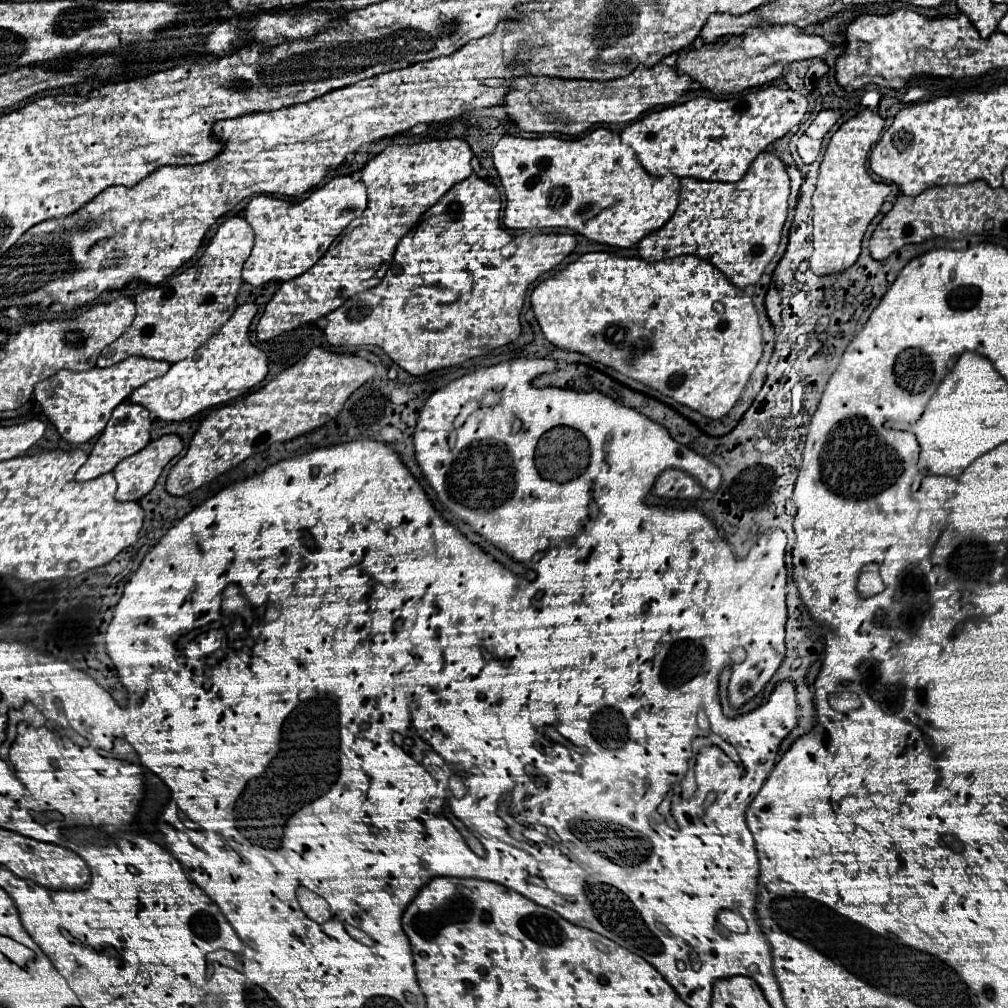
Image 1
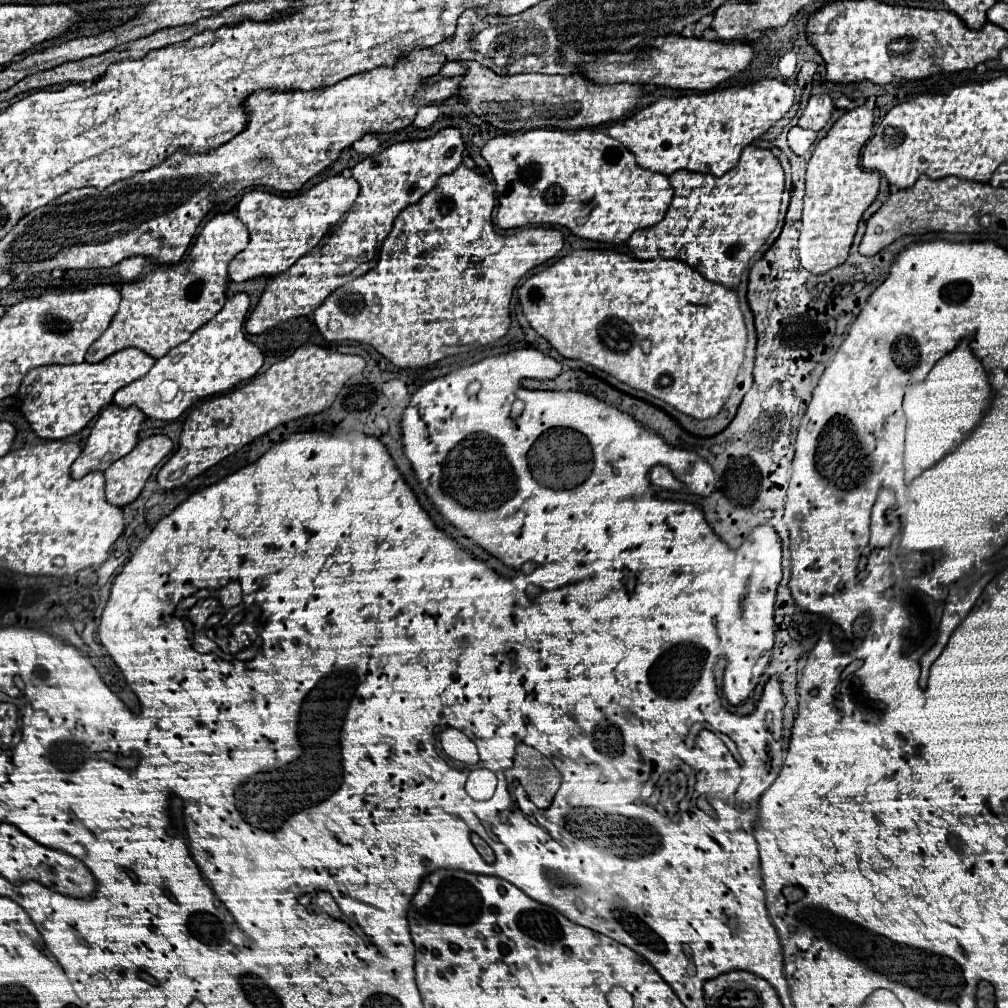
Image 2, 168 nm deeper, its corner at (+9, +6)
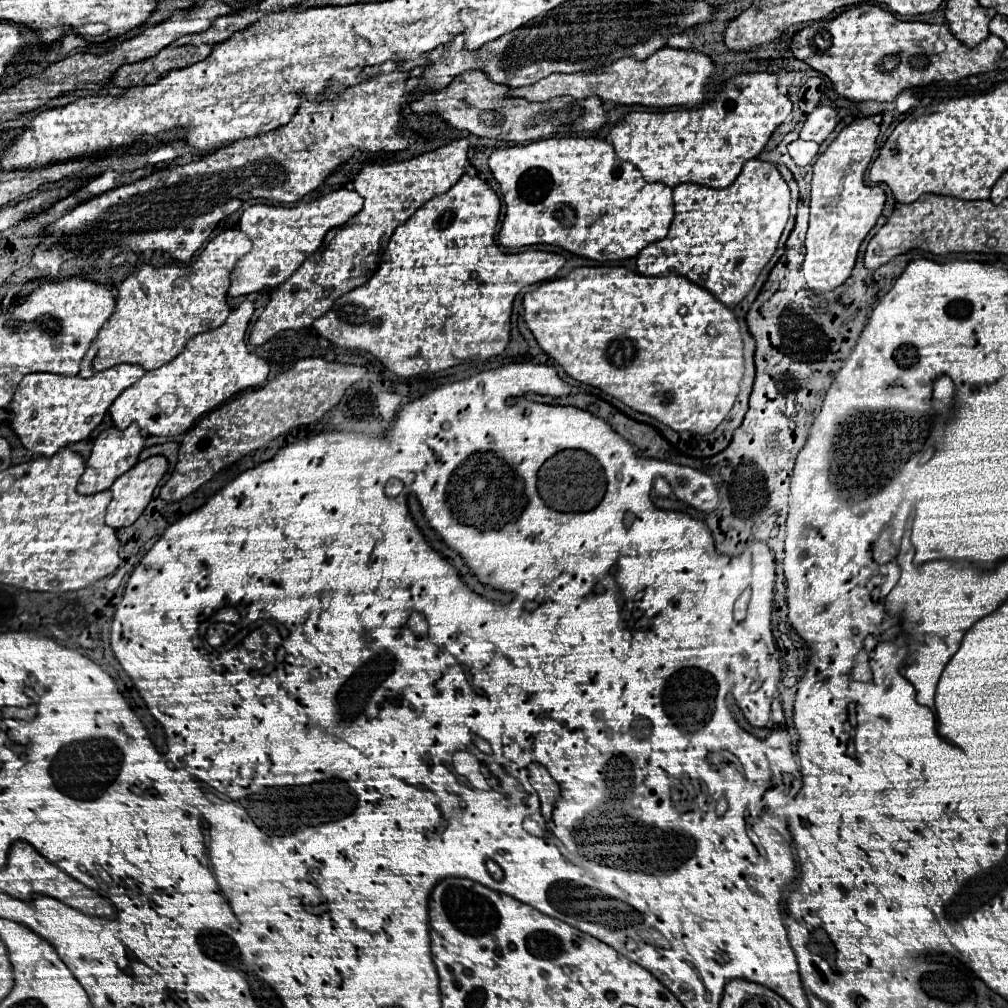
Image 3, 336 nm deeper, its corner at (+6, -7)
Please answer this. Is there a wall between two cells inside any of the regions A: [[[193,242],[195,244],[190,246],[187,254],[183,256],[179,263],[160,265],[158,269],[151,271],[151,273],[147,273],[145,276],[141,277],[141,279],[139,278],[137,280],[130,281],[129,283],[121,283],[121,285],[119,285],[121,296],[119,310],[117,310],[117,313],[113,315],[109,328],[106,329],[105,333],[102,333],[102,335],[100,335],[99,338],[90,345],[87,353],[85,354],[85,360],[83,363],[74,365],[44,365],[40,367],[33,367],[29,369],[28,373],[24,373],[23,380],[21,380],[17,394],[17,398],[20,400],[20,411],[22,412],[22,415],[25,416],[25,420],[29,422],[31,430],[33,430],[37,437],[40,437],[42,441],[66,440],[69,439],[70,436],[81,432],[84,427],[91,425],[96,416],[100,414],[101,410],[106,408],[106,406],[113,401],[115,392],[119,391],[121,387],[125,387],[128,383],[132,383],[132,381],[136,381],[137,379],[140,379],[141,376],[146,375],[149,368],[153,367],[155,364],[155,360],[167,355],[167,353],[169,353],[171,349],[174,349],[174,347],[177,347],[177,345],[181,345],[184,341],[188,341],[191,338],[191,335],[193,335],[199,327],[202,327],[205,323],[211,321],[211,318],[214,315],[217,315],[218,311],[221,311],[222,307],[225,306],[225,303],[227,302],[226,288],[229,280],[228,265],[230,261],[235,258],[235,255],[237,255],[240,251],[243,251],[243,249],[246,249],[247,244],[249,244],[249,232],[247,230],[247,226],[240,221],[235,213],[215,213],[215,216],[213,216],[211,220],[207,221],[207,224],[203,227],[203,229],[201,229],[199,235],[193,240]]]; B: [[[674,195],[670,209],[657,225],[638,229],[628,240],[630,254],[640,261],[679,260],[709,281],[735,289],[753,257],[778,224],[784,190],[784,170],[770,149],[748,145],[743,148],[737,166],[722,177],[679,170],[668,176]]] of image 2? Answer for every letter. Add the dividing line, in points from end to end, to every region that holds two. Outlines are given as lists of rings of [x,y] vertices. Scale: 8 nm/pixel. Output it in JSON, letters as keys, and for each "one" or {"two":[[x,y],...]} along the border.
{"A":{"two":[[155,359],[143,350],[129,346],[109,354],[98,362],[84,362]]},"B":"one"}

